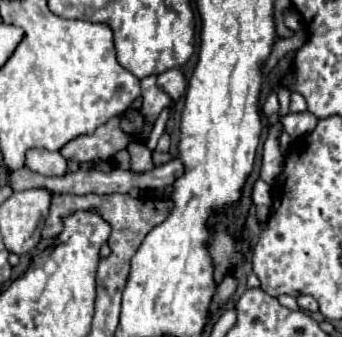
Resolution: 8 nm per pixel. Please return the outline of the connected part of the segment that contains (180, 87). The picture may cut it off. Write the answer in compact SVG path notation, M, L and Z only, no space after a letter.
M172 68L164 74L158 74L158 80L156 80L158 88L162 88L164 92L168 92L172 96L172 100L178 100L184 90L186 90L186 80L184 80L184 74L178 70L178 68Z

